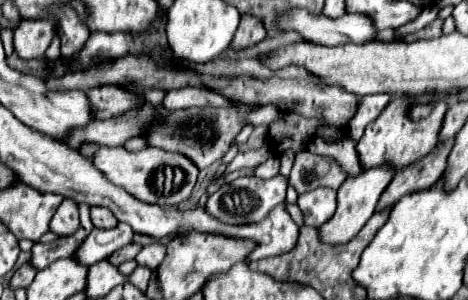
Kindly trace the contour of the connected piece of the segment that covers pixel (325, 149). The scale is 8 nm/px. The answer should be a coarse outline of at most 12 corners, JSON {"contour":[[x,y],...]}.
{"contour":[[312,140],[308,150],[332,156],[348,176],[362,172],[356,142]]}

